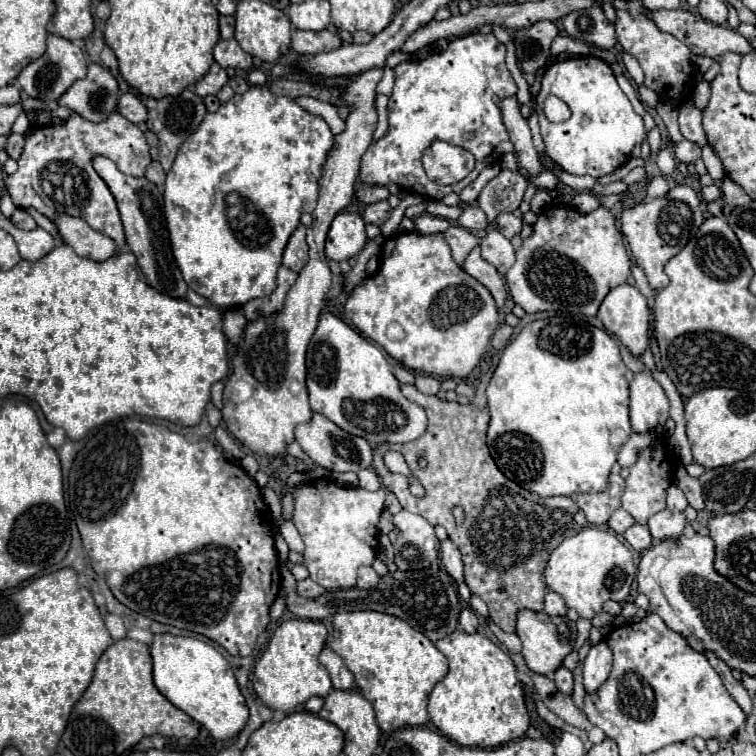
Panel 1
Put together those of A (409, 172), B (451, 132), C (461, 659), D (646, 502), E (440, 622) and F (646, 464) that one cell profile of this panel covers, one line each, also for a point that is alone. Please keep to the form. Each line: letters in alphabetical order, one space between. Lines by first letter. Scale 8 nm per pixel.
A B
C
D F
E

